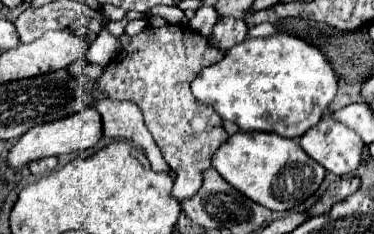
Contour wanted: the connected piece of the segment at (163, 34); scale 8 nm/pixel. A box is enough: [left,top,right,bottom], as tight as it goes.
[94,24,228,202]

